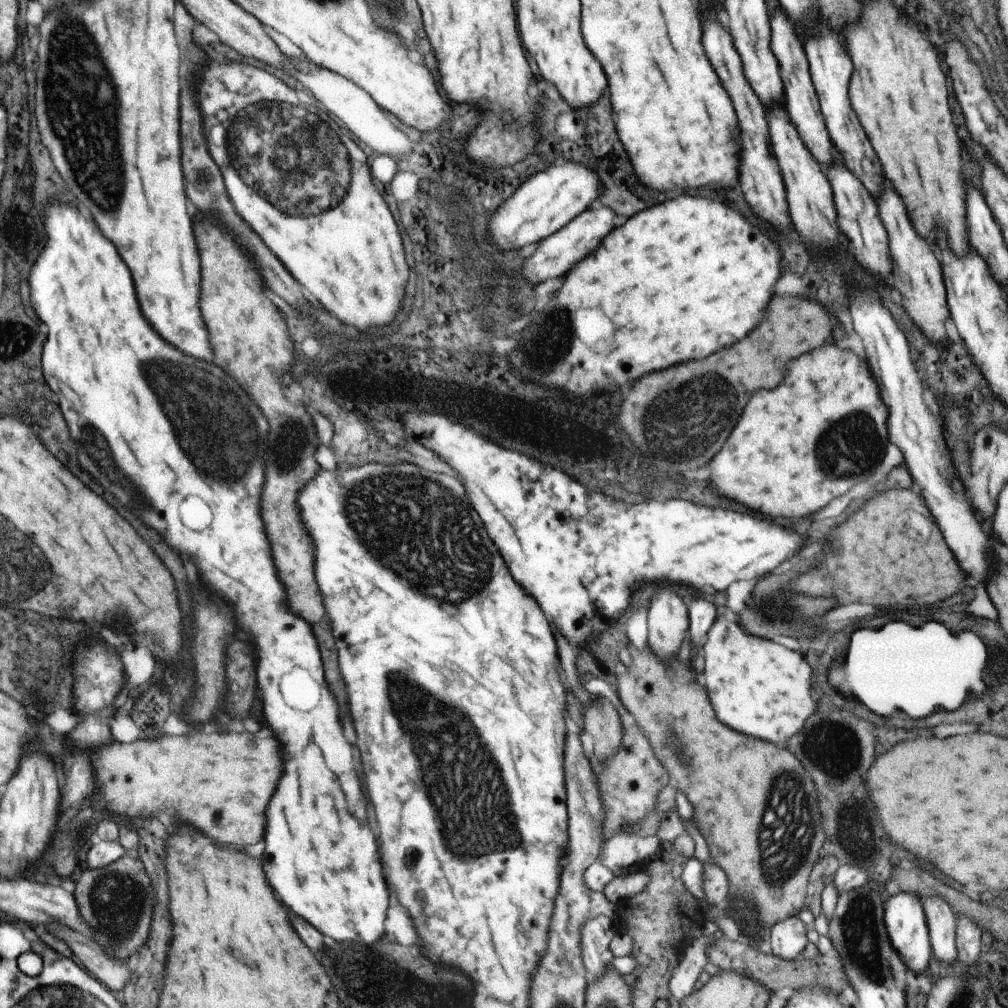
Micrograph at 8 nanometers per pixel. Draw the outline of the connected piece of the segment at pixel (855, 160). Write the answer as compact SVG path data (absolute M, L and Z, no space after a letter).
M828 28L822 30L822 36L808 38L804 44L804 50L806 50L808 62L810 62L811 80L815 92L818 92L817 98L820 98L824 121L828 126L834 146L838 148L836 152L841 155L845 168L848 171L852 170L856 174L856 178L866 186L866 190L876 198L884 188L884 174L882 174L880 160L874 158L876 152L872 150L872 144L868 142L868 136L864 134L864 130L858 122L858 116L850 106L848 84L850 84L850 76L854 72L852 62L850 62L848 54L844 52L844 46L842 46L838 34L834 34Z

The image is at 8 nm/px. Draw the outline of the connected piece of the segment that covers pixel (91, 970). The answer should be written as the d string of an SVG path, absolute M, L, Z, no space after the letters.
M57 921L32 928L38 931L45 930L56 938L64 940L70 948L73 959L100 984L112 991L120 991L124 988L124 984L128 980L128 968L126 968L124 960L116 960L116 958L108 956L100 944L91 937L78 934L72 928Z

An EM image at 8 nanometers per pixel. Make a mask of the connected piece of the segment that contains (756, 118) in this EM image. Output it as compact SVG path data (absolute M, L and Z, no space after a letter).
M714 12L704 14L704 26L706 28L704 28L702 44L704 44L706 56L712 62L714 72L720 76L720 80L724 84L724 90L730 94L730 98L734 102L734 110L738 114L738 122L740 122L740 142L742 142L740 184L742 184L746 202L750 204L754 214L760 216L760 220L768 222L778 232L788 236L790 234L790 216L788 216L788 202L784 200L786 188L784 188L784 180L782 180L778 162L776 162L774 152L772 152L772 142L770 142L770 136L768 136L766 110L764 110L762 102L758 100L758 96L752 92L750 84L744 78L740 56L734 50L733 37L720 26Z

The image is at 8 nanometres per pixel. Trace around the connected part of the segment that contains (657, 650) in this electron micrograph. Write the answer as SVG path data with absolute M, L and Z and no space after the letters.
M670 588L660 590L648 610L648 640L650 650L668 662L682 648L688 632L688 608L682 598L678 598Z

